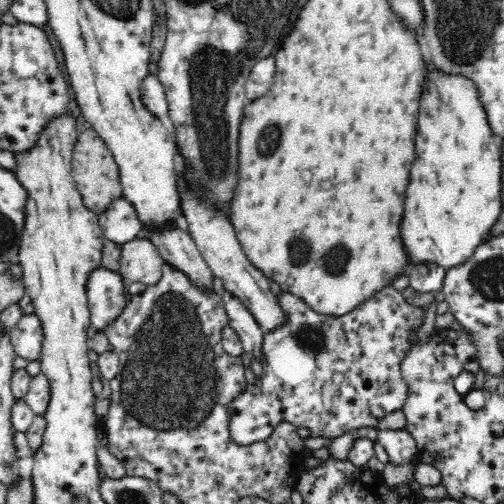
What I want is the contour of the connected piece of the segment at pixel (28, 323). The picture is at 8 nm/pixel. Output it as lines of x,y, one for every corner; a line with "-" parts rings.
36,313
23,314
10,330
10,343
16,356
28,361
39,360
43,344
43,329

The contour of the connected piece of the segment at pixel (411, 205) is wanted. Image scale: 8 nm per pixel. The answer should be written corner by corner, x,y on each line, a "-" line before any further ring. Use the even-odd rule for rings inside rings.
430,62
426,64
426,86
424,94
420,96
418,126
420,136
416,138
416,160
412,164
406,194
408,198
404,204
404,220
402,220
404,249
408,253
409,264
434,262
447,272
449,268
464,264
465,260
471,258
476,248
488,238
488,230
500,216
502,150
500,144
496,144
496,136
492,134
492,128
488,124
476,84
464,76
440,72

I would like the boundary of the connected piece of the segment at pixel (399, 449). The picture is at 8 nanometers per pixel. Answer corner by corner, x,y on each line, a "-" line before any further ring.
405,429
378,430
375,442
384,446
389,456
389,462
394,466
408,464
416,459
415,438

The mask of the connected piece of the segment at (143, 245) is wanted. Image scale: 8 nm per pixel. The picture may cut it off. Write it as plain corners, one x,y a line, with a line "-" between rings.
138,235
122,245
118,273
127,283
154,285
160,280
165,263
155,244

